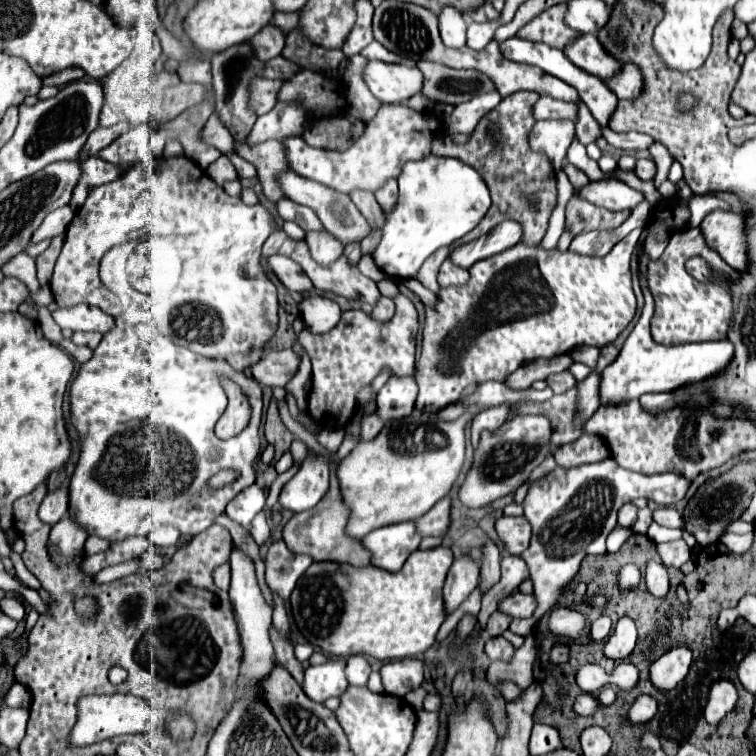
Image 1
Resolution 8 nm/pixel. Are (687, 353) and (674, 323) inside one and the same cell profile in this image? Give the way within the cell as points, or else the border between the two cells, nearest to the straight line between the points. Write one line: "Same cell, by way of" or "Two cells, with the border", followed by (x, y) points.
Two cells, with the border (650, 292), (654, 296), (655, 304), (654, 316), (652, 316), (651, 322), (651, 335), (656, 342), (664, 346), (675, 346), (678, 344), (724, 339)

